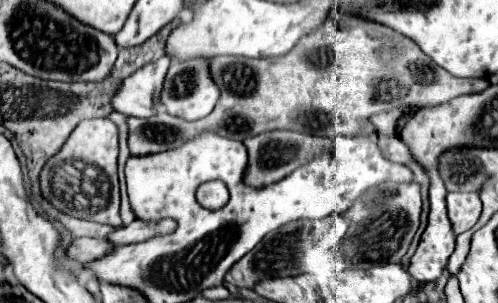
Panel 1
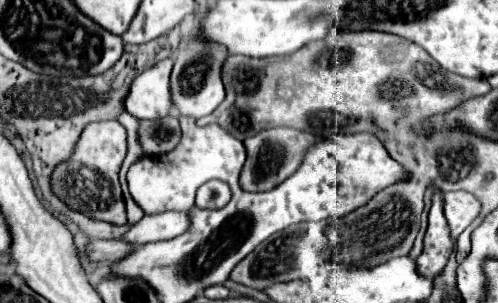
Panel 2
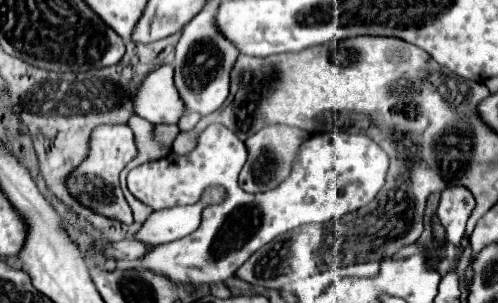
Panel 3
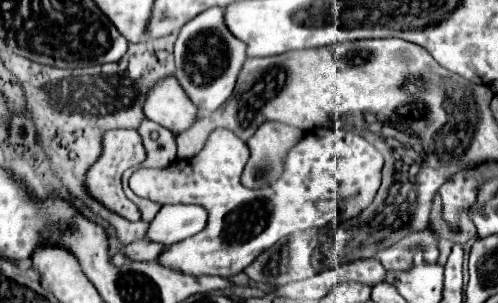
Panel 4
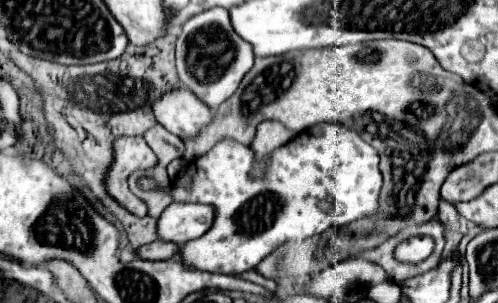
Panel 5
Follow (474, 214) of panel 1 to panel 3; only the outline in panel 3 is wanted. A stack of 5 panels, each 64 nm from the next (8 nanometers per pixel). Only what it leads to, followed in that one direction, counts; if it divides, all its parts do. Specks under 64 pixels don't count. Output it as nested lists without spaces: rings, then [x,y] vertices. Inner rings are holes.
[[[450,184],[442,190],[440,206],[436,216],[446,230],[446,238],[452,244],[458,244],[466,230],[466,220],[474,208],[474,196],[462,184]]]

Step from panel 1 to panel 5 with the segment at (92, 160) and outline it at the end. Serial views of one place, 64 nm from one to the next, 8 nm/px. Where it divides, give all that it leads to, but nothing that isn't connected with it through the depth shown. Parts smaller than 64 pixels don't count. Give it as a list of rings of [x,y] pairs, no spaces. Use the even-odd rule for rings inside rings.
[[[118,138],[114,142],[114,164],[106,178],[108,194],[114,196],[124,208],[136,216],[146,216],[148,206],[130,192],[128,178],[136,170],[150,170],[158,164],[156,154],[150,150],[144,138]]]

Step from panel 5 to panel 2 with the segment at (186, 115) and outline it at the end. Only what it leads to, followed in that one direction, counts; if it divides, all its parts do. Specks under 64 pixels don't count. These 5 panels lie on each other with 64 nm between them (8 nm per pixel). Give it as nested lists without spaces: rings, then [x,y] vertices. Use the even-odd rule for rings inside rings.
[[[162,60],[152,68],[139,73],[130,86],[130,94],[124,102],[126,112],[140,120],[160,120],[174,116],[170,94],[172,60]]]

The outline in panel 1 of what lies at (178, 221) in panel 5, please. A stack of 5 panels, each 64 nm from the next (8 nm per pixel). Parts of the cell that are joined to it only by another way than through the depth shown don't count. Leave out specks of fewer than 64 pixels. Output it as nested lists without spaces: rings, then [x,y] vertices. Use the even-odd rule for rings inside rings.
[[[164,218],[164,220],[158,220],[158,222],[134,220],[130,226],[122,226],[122,228],[114,230],[108,236],[108,240],[112,244],[126,246],[126,244],[136,244],[136,242],[150,240],[152,236],[164,236],[166,232],[174,232],[174,230],[176,230],[176,222],[172,218]]]

